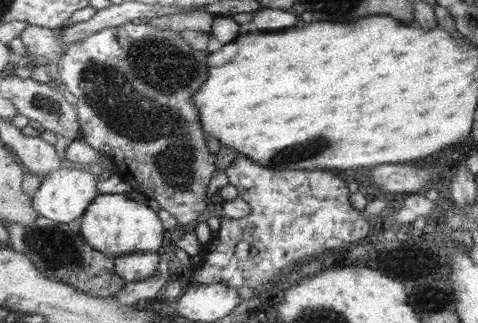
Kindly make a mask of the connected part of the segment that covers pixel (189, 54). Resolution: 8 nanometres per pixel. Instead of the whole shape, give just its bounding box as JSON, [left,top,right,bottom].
[58,22,216,225]

